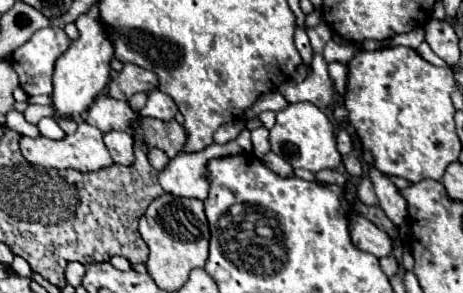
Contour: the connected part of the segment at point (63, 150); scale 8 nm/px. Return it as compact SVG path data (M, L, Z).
M82 122L74 134L64 136L62 140L52 140L46 136L30 138L30 136L20 136L20 150L24 158L34 164L34 166L44 166L44 168L74 168L80 172L92 172L100 170L104 166L112 164L112 156L102 140L102 132L88 122Z

